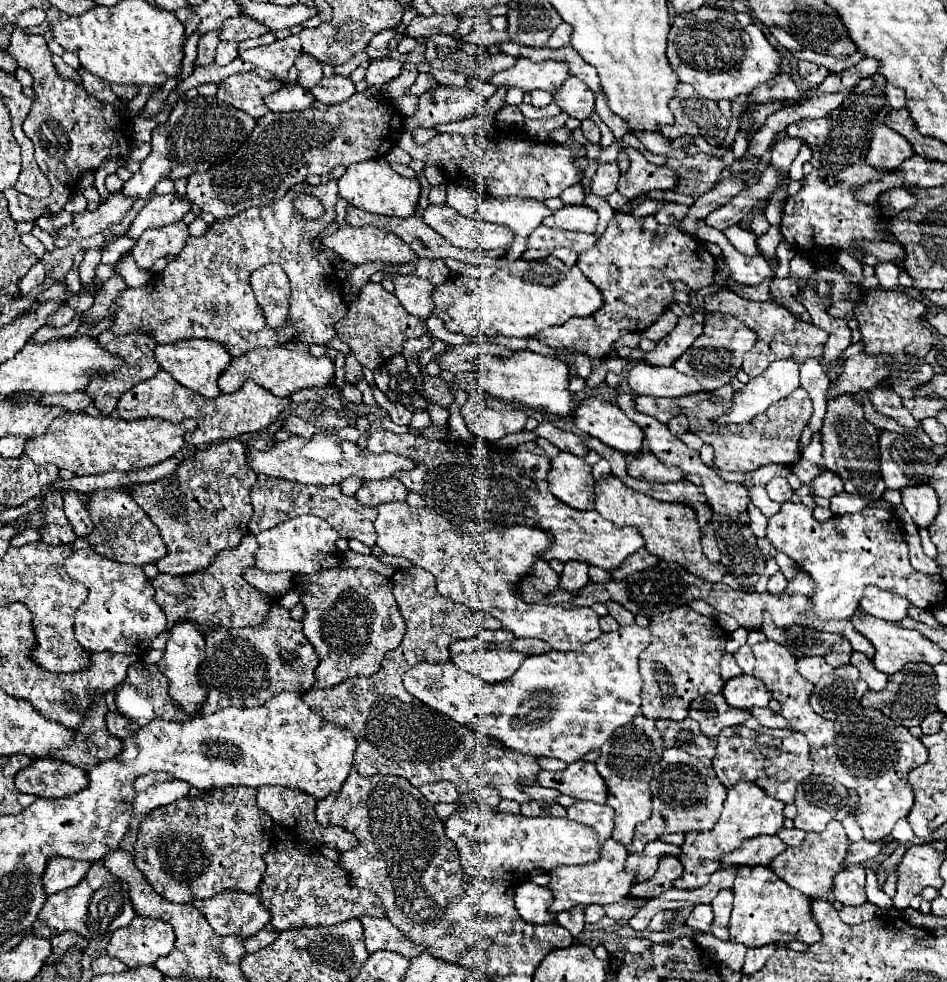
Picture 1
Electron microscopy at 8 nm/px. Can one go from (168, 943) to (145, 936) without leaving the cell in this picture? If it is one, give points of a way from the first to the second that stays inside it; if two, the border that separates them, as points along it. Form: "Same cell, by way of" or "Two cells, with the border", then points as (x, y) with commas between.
Same cell, by way of (151, 944)

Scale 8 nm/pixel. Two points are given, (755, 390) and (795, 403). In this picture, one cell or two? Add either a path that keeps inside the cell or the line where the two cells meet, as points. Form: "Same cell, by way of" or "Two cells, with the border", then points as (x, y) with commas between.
Two cells, with the border (733, 423), (743, 424), (753, 420), (758, 414), (768, 411), (770, 406), (779, 402), (782, 398), (787, 398), (796, 388), (800, 387)

